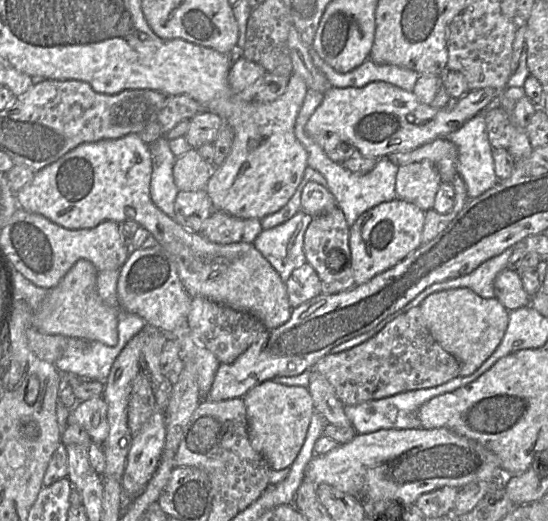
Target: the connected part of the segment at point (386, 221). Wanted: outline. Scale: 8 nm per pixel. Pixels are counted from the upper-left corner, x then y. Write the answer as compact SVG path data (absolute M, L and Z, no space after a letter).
M395 198L359 216L350 227L349 246L355 285L371 280L406 258L421 244L425 212L415 204Z

